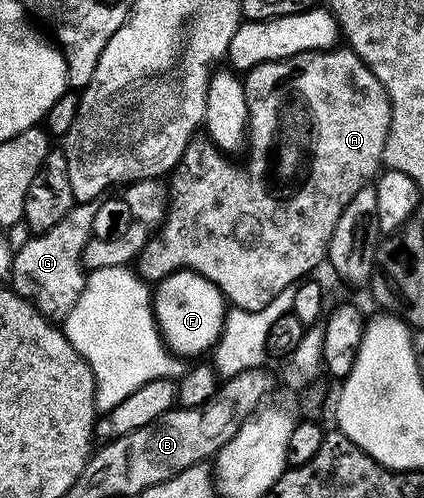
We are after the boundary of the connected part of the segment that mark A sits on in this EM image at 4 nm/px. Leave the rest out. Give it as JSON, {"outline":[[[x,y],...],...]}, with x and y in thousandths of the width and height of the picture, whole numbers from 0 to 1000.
{"outline":[[[771,98],[767,102],[719,102],[677,118],[653,118],[616,127],[578,145],[580,201],[585,203],[585,305],[580,343],[568,343],[552,327],[540,327],[535,313],[514,301],[502,283],[483,275],[460,275],[434,299],[434,315],[410,335],[396,359],[396,406],[392,412],[392,442],[373,460],[373,470],[328,506],[321,522],[323,550],[333,552],[347,570],[370,572],[387,556],[417,544],[460,544],[500,564],[509,580],[533,598],[545,618],[566,622],[618,622],[646,596],[658,594],[679,574],[719,562],[741,548],[750,534],[771,526],[783,484],[783,460],[792,460],[792,444],[802,444],[802,428],[849,388],[849,380],[875,365],[892,335],[903,333],[901,309],[920,257],[920,197],[896,171],[896,163],[858,131],[842,106],[823,98]]]}

